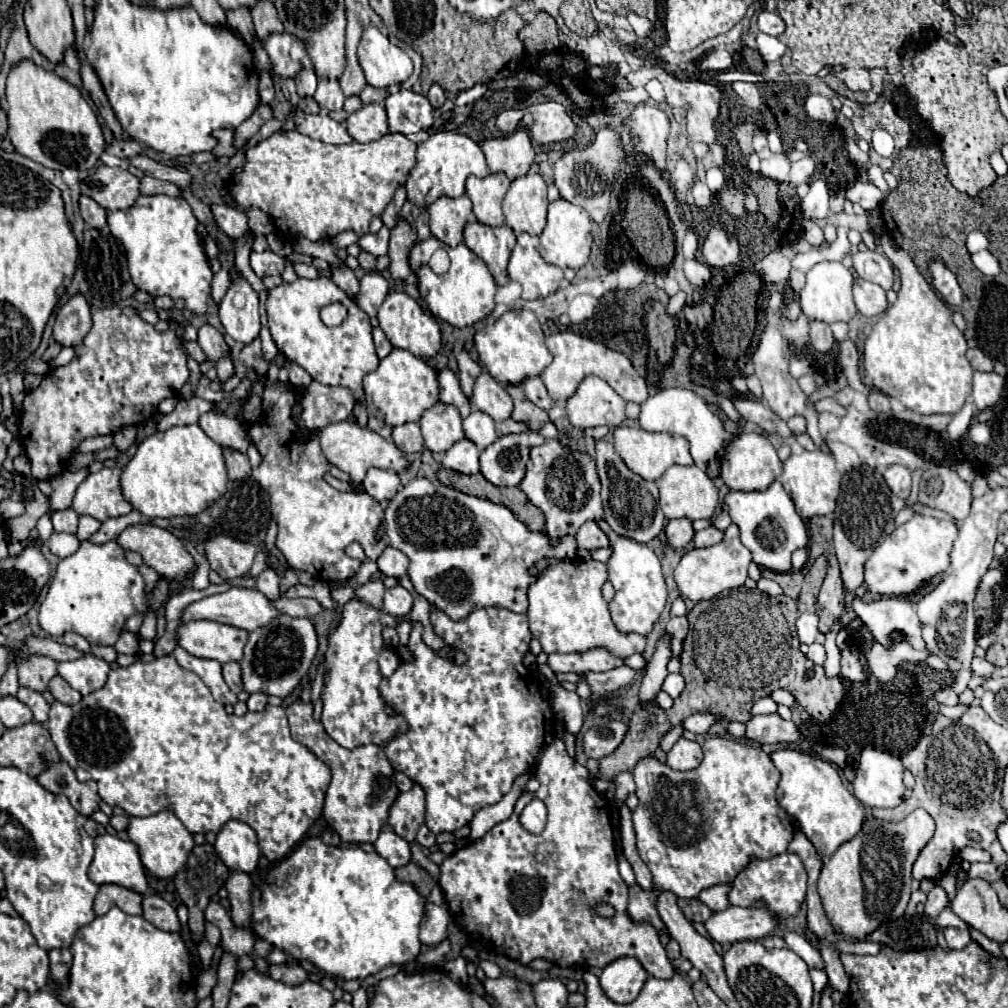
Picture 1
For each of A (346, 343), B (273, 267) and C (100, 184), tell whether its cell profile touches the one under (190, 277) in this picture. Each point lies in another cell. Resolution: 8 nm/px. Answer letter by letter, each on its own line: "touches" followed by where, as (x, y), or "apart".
A: apart
B: apart
C: touches (127, 208)

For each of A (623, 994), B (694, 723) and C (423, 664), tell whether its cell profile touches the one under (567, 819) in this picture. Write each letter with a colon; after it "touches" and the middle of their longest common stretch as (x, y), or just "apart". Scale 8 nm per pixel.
A: touches (635, 959)
B: apart
C: touches (543, 752)

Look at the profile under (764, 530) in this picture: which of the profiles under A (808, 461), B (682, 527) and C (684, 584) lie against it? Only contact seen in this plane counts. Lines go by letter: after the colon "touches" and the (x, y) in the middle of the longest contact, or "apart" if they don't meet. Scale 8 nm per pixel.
A: touches (791, 499)
B: apart
C: touches (742, 542)

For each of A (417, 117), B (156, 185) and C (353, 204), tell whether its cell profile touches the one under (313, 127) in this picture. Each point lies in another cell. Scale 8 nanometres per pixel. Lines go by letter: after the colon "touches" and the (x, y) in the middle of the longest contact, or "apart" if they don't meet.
A: apart
B: apart
C: touches (321, 140)

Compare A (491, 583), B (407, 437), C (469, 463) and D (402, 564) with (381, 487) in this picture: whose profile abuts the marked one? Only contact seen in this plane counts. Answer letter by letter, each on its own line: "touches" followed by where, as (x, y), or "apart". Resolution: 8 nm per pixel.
A: touches (397, 492)
B: apart
C: apart
D: apart

